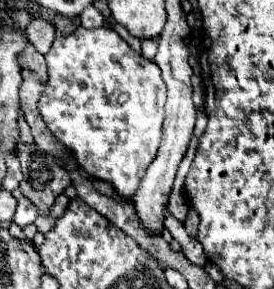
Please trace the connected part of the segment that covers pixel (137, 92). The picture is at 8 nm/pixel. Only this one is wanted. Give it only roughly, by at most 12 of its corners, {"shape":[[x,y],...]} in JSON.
{"shape":[[115,30],[45,54],[39,114],[91,178],[137,190],[167,92]]}

